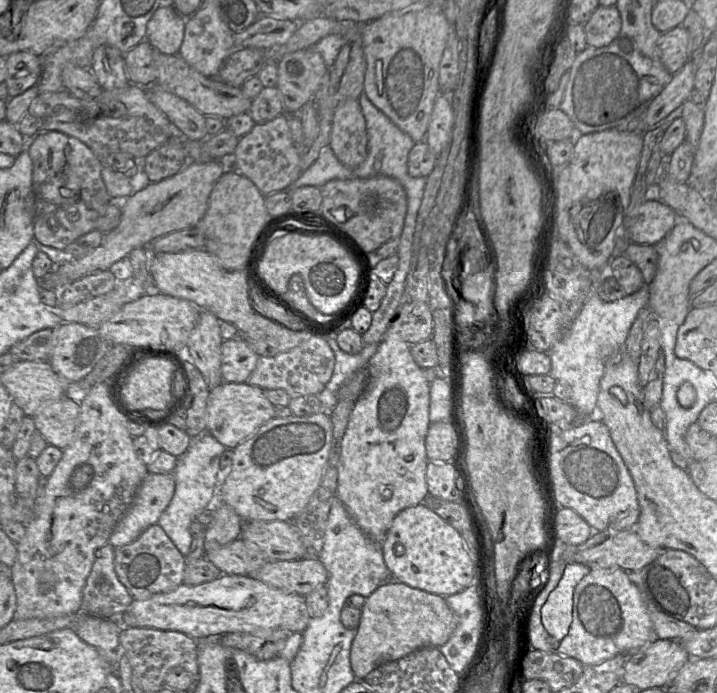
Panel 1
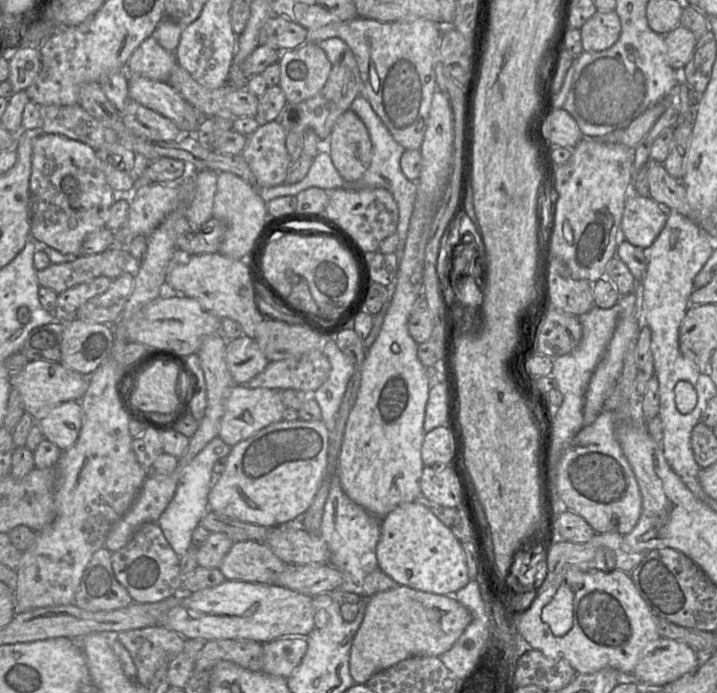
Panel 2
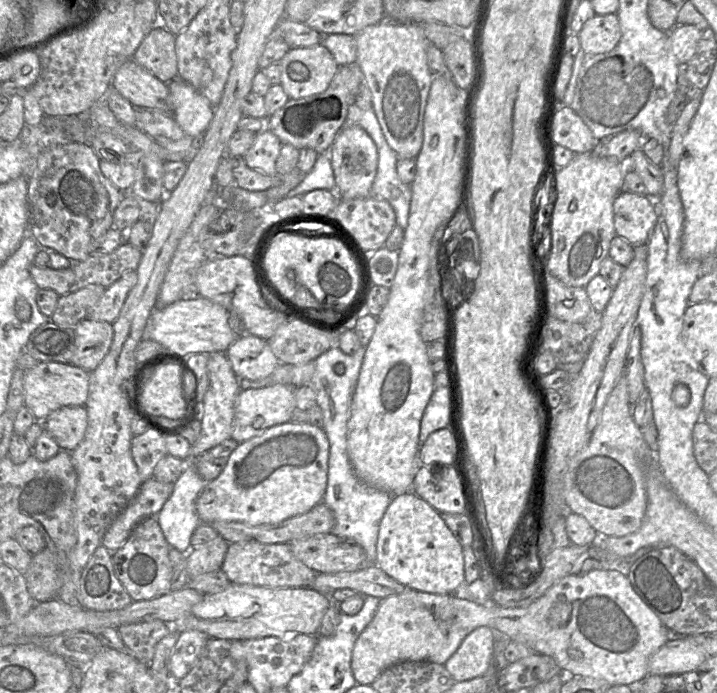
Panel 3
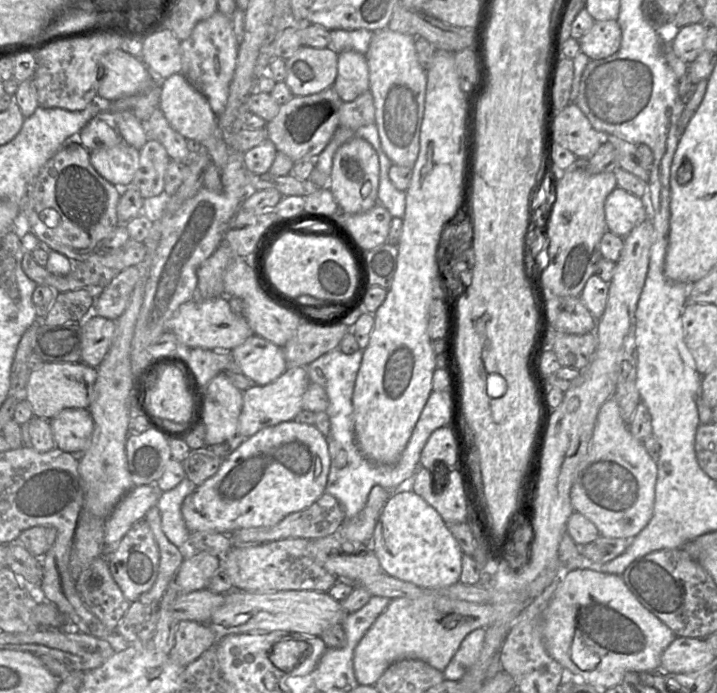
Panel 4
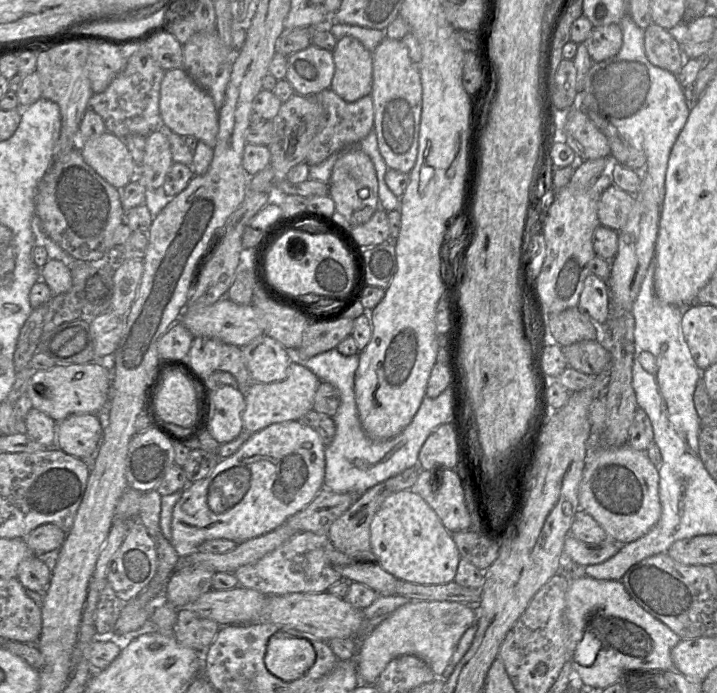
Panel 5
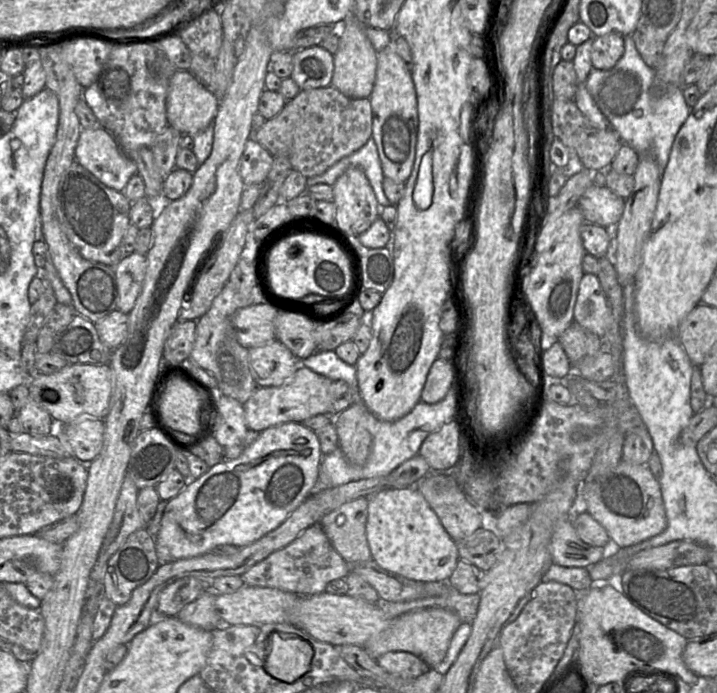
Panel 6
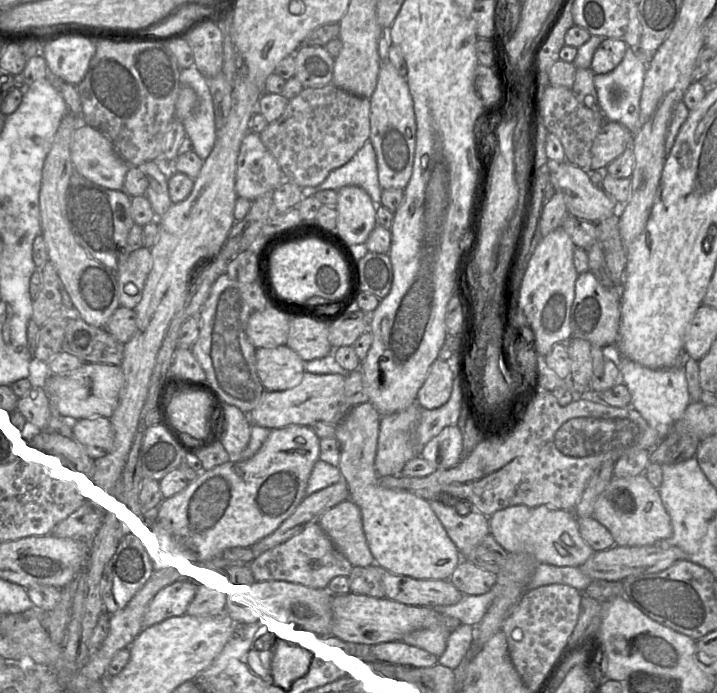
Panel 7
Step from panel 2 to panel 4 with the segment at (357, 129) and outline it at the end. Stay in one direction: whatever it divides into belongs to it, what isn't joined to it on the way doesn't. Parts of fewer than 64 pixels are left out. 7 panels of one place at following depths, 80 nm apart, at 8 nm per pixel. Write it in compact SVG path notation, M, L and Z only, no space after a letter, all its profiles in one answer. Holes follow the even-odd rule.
M354 137L337 149L333 157L328 188L340 212L361 214L378 204L379 170L378 154L368 141Z

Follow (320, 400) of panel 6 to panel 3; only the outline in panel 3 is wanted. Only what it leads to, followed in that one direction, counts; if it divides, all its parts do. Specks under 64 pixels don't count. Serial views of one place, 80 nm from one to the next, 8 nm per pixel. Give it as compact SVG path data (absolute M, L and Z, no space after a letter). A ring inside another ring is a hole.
M275 384L263 388L240 390L233 419L231 438L239 444L263 433L266 429L290 422L293 412L297 409L293 386Z

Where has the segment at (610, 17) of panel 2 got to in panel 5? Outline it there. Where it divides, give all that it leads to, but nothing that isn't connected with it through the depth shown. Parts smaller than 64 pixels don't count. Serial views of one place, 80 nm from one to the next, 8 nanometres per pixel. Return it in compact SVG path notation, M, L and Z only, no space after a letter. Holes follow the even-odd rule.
M619 24L593 27L583 42L594 63L614 57L623 44L623 33Z

